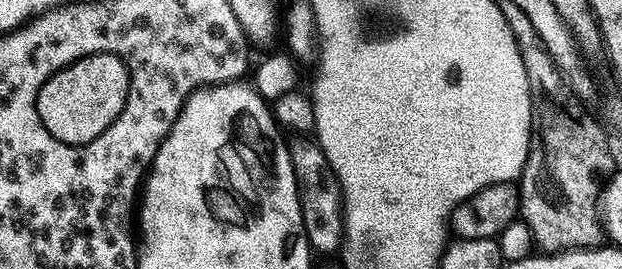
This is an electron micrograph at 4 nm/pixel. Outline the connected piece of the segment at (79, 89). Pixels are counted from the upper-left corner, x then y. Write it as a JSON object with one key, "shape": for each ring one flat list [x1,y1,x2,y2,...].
{"shape":[[90,52,81,55,79,60,71,60,65,69,51,75,48,85,57,86,59,93,69,97,50,104,49,110,53,114,42,113,41,119,49,127,51,136,62,140,88,140,99,136,103,128,109,128,113,116,127,96,125,72,117,60,119,58]]}

